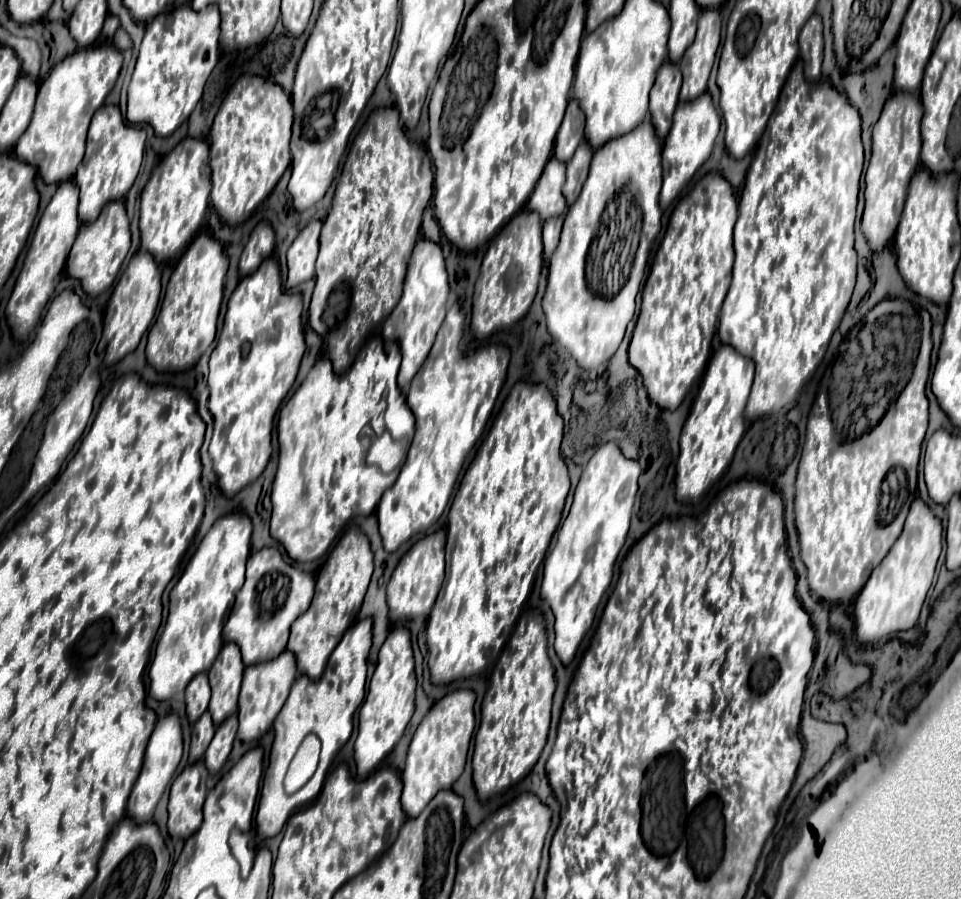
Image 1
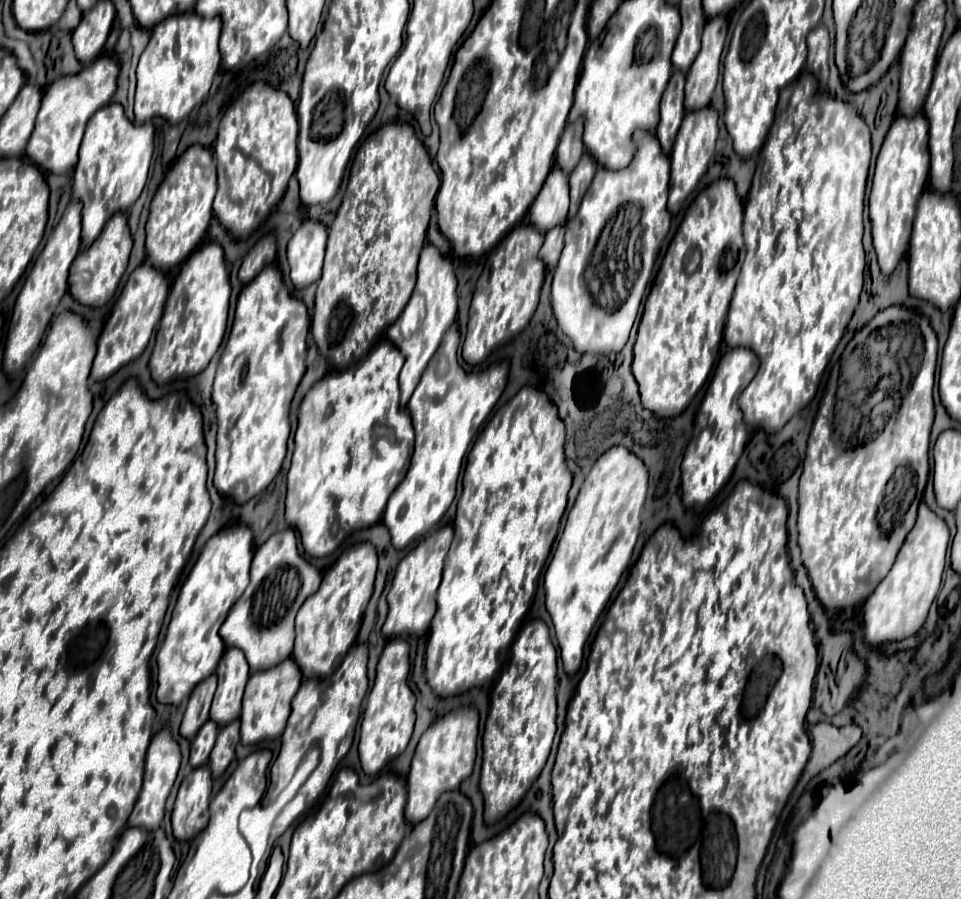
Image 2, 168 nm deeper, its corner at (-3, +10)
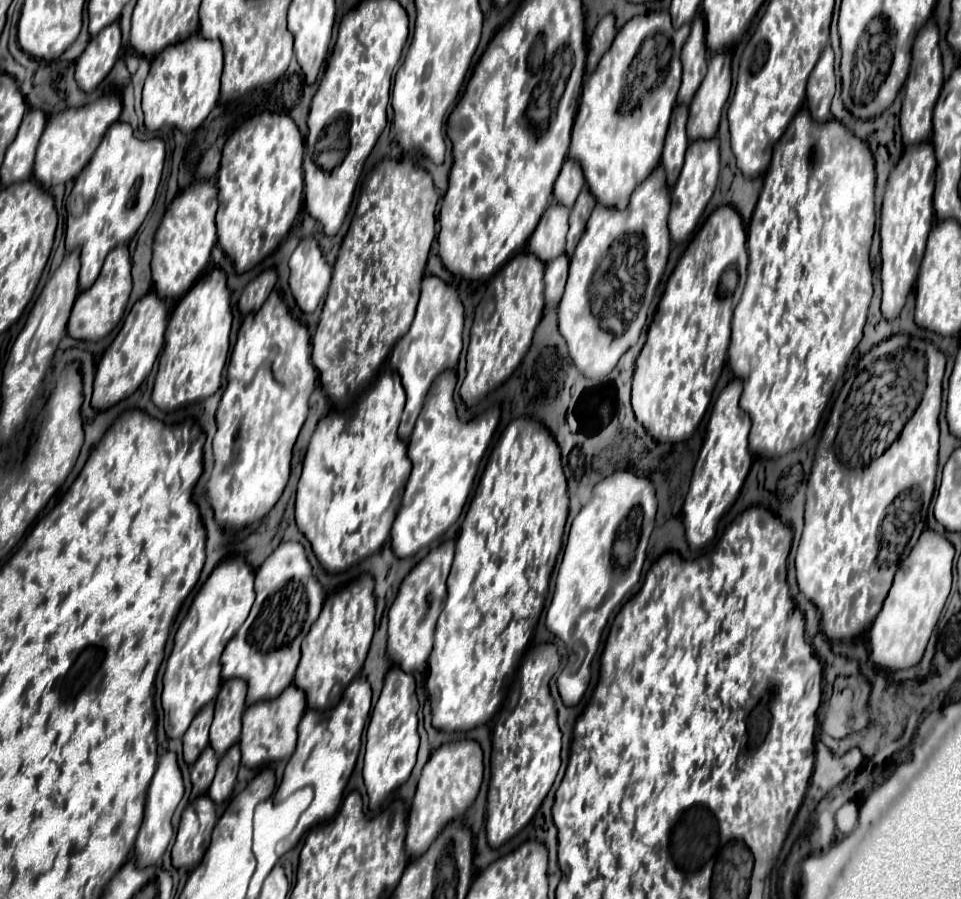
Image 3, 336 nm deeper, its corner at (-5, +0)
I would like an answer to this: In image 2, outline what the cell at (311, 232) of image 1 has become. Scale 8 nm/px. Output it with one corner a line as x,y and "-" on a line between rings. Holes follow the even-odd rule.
306,219
288,243
290,279
296,289
304,289
320,279
326,249
326,227
320,221

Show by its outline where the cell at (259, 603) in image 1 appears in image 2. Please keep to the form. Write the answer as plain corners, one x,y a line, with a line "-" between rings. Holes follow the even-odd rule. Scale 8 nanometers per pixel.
292,529
274,533
262,547
258,547
252,569
250,569
250,585
246,587
244,595
232,605
226,621
220,627
220,637
228,647
238,647
244,651
250,671
262,671
266,667
278,665
282,659
292,655
294,645
294,615
296,607
296,593
302,585
304,597
304,581
300,577
300,569
310,573
310,583
314,591
320,585
320,571
308,571
306,561
298,555
296,549
296,535

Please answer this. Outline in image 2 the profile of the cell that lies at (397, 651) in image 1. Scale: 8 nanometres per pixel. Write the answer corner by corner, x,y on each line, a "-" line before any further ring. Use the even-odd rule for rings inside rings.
392,637
386,643
380,663
378,663
374,687
370,689
370,693
366,697
366,707
364,707
362,725
360,725
358,751
360,751
362,769
368,775
376,775
388,761
398,757
406,749
406,745
412,737
412,729
414,729
416,720
414,710
416,697
408,684
410,674
408,651
410,651
410,647
402,637

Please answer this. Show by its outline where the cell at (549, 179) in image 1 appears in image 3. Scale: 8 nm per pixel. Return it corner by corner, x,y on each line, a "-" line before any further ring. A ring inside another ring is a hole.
552,203
548,213
540,219
536,233
532,233
532,241
528,241
528,251
536,255
542,263
550,263
564,253
566,233
568,233
568,213
564,205

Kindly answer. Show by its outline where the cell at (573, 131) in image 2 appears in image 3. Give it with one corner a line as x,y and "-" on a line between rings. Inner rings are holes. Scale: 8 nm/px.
568,159
560,171
560,177
556,179
556,185
554,185
556,203
572,209
572,205
576,203
576,197
580,195
584,185
586,185
586,181
584,181
580,165
576,165
576,161

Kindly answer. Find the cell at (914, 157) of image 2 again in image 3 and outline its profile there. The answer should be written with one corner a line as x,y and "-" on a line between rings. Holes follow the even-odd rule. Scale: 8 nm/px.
926,141
924,145
906,147
902,159
890,173
884,203
882,203
882,315
888,321
894,321
904,303
908,293
912,291
918,269
924,257
928,233
934,225
934,207
932,207
932,193
934,193
934,171
936,171
936,157
932,143

